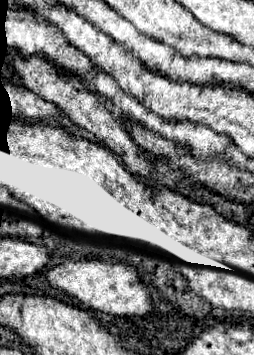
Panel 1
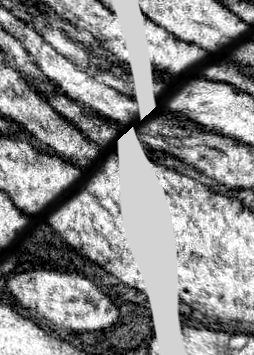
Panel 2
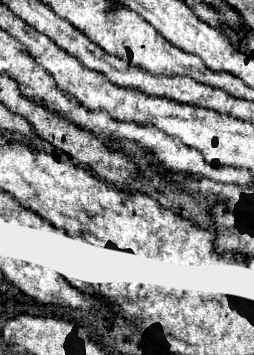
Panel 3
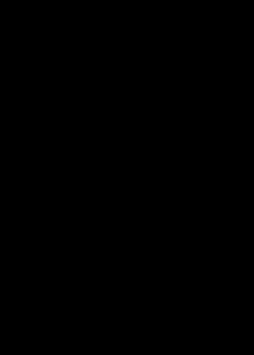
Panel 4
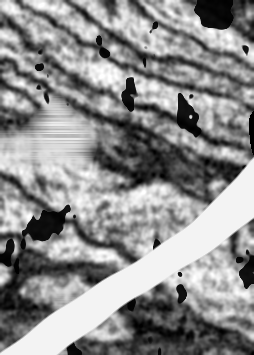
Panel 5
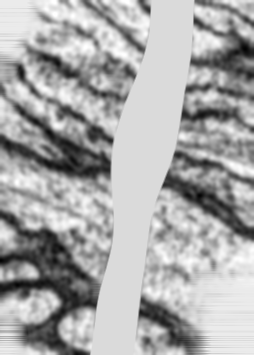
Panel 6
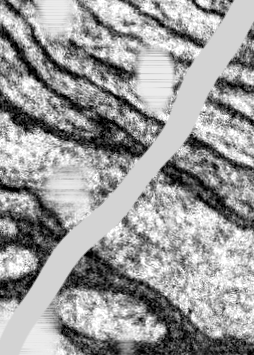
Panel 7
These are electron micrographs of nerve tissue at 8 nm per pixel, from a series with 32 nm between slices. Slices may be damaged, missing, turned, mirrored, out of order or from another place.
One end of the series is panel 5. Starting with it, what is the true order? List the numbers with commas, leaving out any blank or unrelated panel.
5, 3, 1, 2, 7, 6

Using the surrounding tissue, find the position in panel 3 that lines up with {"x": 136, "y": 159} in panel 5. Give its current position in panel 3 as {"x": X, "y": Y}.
{"x": 125, "y": 177}

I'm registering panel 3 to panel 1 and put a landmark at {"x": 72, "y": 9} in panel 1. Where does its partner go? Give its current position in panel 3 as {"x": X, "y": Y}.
{"x": 38, "y": 27}

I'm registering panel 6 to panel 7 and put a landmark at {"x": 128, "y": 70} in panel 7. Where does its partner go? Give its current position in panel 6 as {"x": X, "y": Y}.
{"x": 108, "y": 97}

